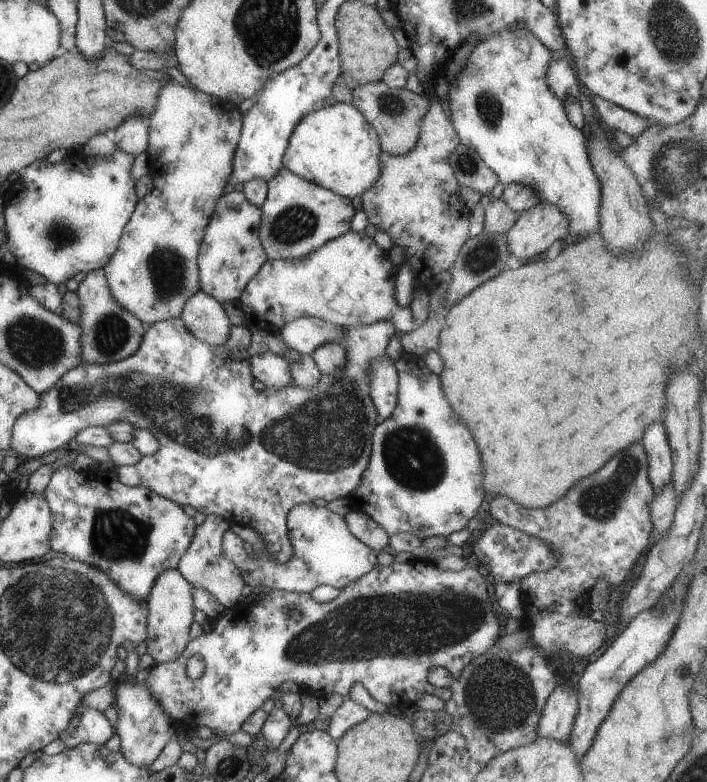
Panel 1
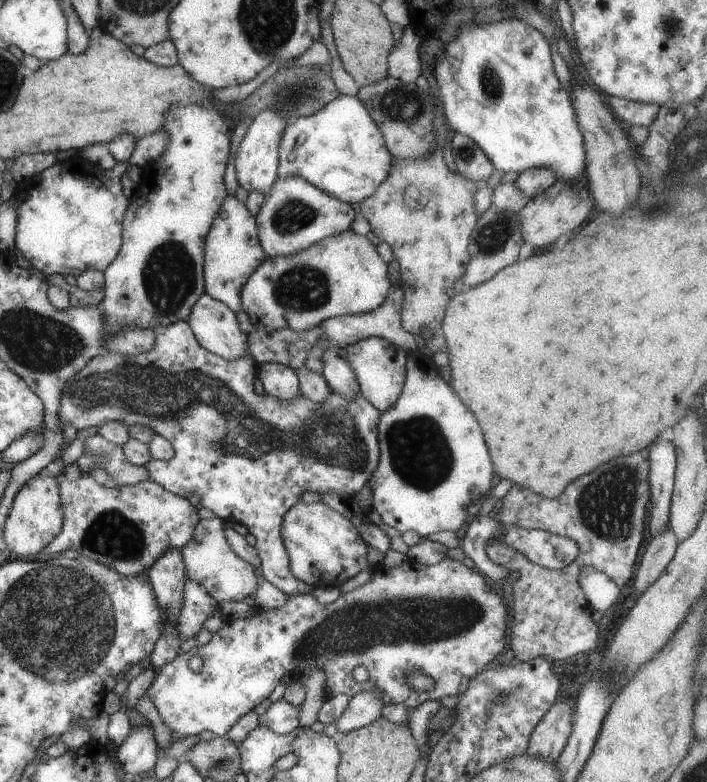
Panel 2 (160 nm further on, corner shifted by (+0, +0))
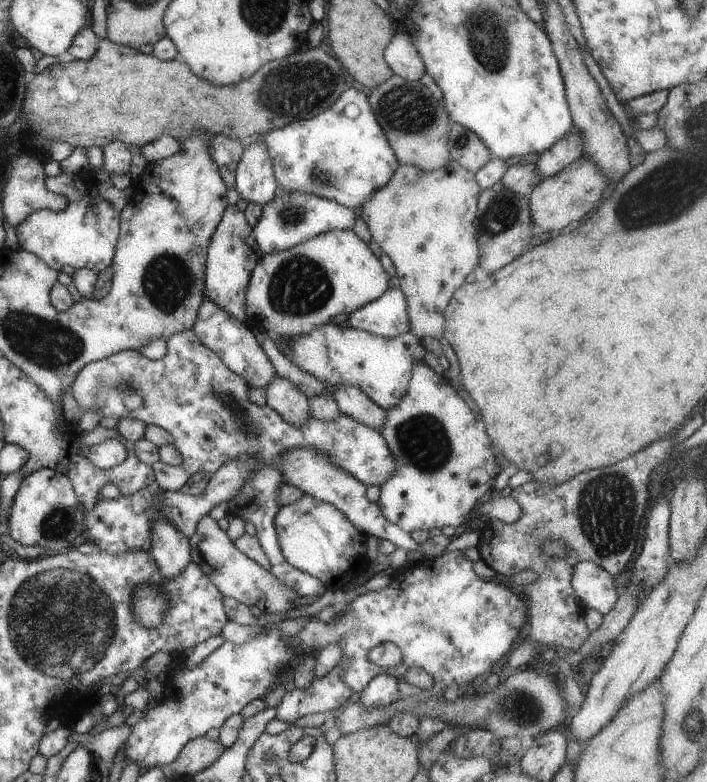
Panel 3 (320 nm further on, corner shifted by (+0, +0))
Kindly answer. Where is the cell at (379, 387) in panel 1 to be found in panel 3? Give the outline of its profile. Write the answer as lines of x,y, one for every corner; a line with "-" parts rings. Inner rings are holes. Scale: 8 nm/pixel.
325,323
307,334
290,336
284,355
294,367
327,385
359,388
372,403
386,411
406,393
412,368
424,362
424,349
422,340
409,331
385,338
348,325

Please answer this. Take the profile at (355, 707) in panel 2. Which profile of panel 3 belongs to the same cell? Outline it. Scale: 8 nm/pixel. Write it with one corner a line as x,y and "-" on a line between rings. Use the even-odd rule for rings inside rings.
380,674
374,676
363,690
360,690
359,699
363,706
373,710
387,706
391,701
399,699
398,680
395,677

